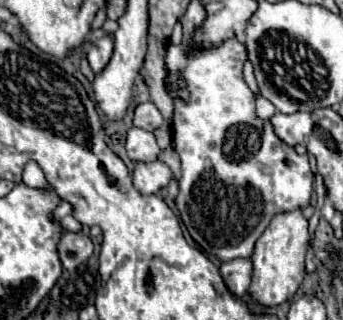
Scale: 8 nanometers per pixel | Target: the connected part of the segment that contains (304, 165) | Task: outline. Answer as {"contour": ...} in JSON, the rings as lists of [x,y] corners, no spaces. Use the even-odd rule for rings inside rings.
{"contour":[[[225,40],[219,48],[199,50],[195,44],[171,44],[167,48],[165,86],[183,80],[189,98],[173,98],[173,142],[181,156],[181,178],[175,206],[187,226],[191,238],[203,252],[217,256],[221,262],[233,258],[249,258],[253,254],[255,240],[269,226],[271,218],[285,210],[305,208],[311,198],[314,174],[309,156],[299,156],[291,146],[279,140],[269,120],[261,120],[255,112],[255,96],[243,78],[243,62],[247,60],[247,48],[237,40]]]}

